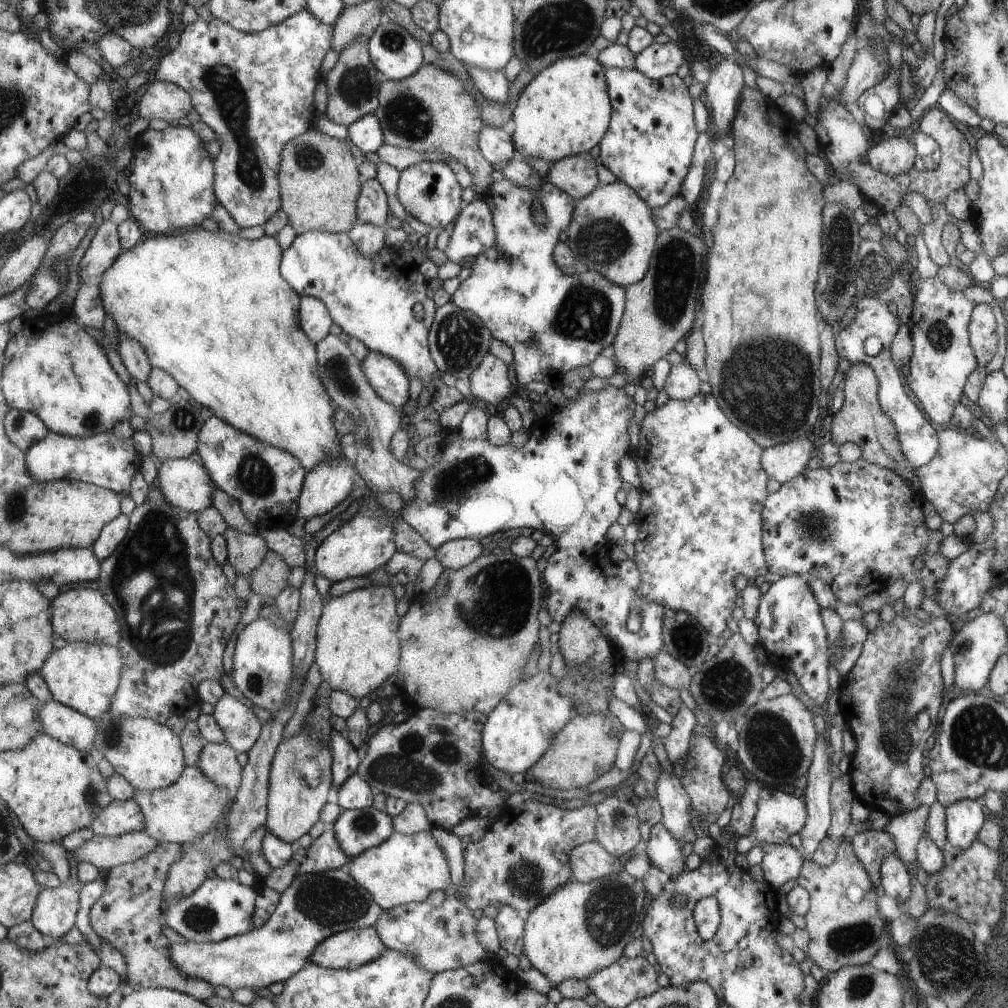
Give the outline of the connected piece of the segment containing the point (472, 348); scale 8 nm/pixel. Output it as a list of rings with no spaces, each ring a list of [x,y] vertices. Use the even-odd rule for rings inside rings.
[[[452,300],[438,307],[429,335],[430,349],[439,370],[449,372],[466,386],[470,376],[490,353],[494,336],[483,319],[471,311],[464,311]]]

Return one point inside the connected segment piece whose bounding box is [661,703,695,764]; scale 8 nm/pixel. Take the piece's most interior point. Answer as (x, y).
(676, 743)

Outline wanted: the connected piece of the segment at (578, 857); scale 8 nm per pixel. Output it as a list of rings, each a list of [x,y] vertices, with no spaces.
[[[597,841],[574,848],[570,859],[574,868],[574,879],[582,883],[591,883],[605,875],[623,871],[623,861],[610,855]]]

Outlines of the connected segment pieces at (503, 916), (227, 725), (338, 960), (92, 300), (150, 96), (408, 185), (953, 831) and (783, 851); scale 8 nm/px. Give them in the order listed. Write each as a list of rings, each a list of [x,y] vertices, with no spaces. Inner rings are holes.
[[[511,905],[498,911],[495,917],[495,928],[500,946],[508,954],[519,956],[521,952],[524,952],[524,936],[529,915],[527,911],[517,910]]]
[[[226,694],[215,706],[213,714],[226,733],[226,742],[239,753],[247,753],[262,735],[264,723],[249,706]]]
[[[377,927],[349,929],[324,940],[312,962],[332,969],[356,969],[383,956],[387,949]]]
[[[82,284],[77,291],[73,310],[81,324],[101,330],[105,326],[107,314],[104,305],[100,285]]]
[[[153,81],[149,83],[147,92],[140,100],[140,116],[146,119],[153,120],[153,118],[160,118],[167,123],[181,120],[193,110],[194,104],[192,103],[192,96],[187,89],[181,85],[170,83],[167,81]]]
[[[421,161],[401,171],[398,198],[407,212],[418,221],[432,228],[444,229],[460,215],[461,204],[463,204],[463,185],[449,163]]]
[[[961,799],[945,807],[944,825],[948,846],[966,849],[978,838],[985,814],[975,799]]]
[[[783,843],[782,845],[758,845],[763,848],[764,856],[760,862],[763,878],[775,890],[787,880],[796,878],[801,870],[801,856],[797,854],[794,846]]]

